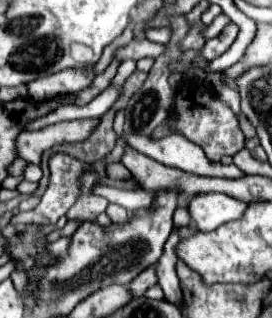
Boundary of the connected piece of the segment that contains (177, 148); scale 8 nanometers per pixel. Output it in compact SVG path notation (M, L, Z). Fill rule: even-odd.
M123 133L123 139L127 145L137 149L139 153L149 155L151 159L171 165L195 175L203 177L225 177L225 179L237 179L243 177L245 173L237 165L221 165L221 163L211 163L203 149L199 149L195 143L187 141L181 135L167 135L163 139L153 139L147 135L137 135L137 133Z

